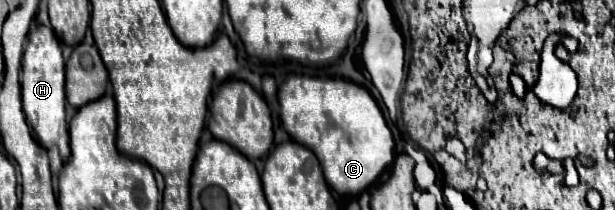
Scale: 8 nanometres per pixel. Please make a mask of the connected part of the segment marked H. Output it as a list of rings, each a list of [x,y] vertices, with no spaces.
[[[36,26],[28,36],[28,46],[22,56],[22,74],[20,74],[20,86],[22,86],[22,110],[26,114],[26,122],[32,128],[36,140],[50,150],[52,146],[58,146],[62,162],[70,158],[68,150],[68,124],[66,120],[66,96],[64,96],[64,58],[62,58],[62,46],[52,34],[52,28],[48,26]]]

